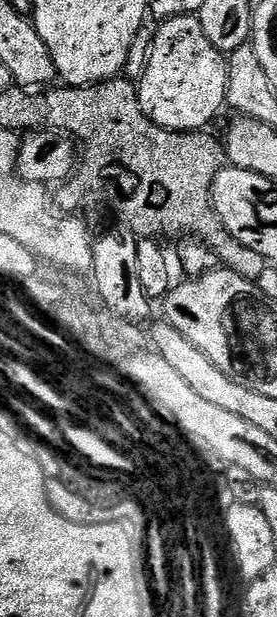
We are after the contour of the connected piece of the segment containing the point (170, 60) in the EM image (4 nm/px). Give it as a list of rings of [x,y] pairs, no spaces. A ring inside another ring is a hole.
[[[198,16],[170,17],[158,28],[151,39],[149,67],[145,67],[145,75],[137,83],[139,109],[146,117],[153,119],[153,123],[178,133],[206,130],[207,124],[227,105],[227,62],[219,49],[205,39]]]

